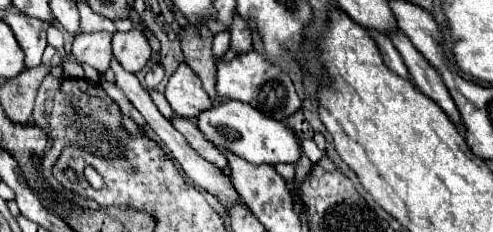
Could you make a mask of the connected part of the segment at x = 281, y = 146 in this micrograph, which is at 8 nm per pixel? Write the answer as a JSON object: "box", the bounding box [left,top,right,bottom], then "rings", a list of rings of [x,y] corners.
{"box":[195,99,299,165],"rings":[[[225,99],[219,105],[201,111],[195,117],[195,121],[199,131],[205,135],[205,139],[209,139],[215,147],[221,147],[221,151],[231,151],[235,155],[241,155],[249,163],[275,165],[275,163],[295,163],[299,159],[299,143],[293,131],[285,127],[281,121],[265,117],[247,103]]]}

